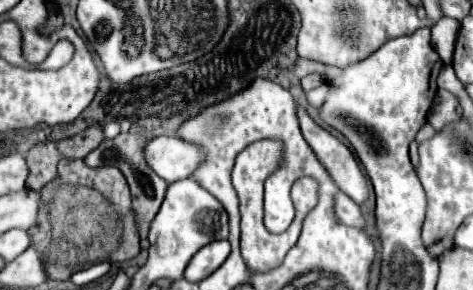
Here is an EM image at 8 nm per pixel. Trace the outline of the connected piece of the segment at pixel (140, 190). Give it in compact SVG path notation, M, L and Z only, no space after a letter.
M120 133L118 137L114 139L106 139L100 143L98 149L94 149L88 157L84 157L84 163L92 169L96 167L104 167L104 165L114 165L118 167L128 185L130 185L130 193L132 193L132 211L134 211L134 219L136 219L136 229L138 229L138 235L140 239L146 239L148 235L148 227L150 227L150 221L154 219L154 215L158 213L158 207L164 199L164 193L166 193L166 187L168 183L164 179L158 179L158 175L154 175L154 171L150 171L150 167L146 167L146 161L142 159L142 147L146 145L146 139L142 135L136 135L136 133Z

